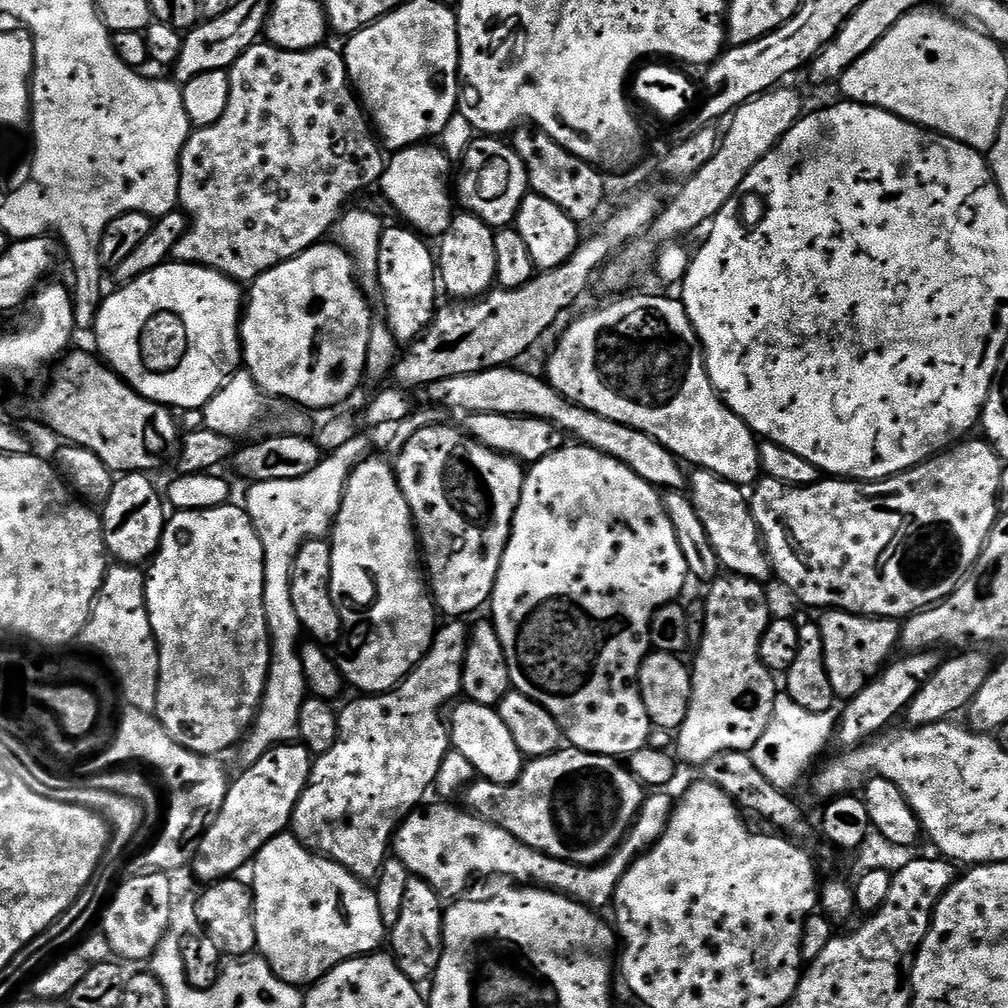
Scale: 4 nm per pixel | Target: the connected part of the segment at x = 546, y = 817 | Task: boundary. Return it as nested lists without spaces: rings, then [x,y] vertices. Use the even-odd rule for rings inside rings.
[[[571,746],[549,756],[529,759],[522,774],[513,784],[495,784],[477,778],[468,785],[467,807],[483,820],[489,820],[500,828],[505,828],[514,838],[539,852],[550,854],[559,860],[569,860],[575,864],[598,864],[607,858],[636,820],[644,804],[646,789],[638,778],[615,756],[599,756]]]

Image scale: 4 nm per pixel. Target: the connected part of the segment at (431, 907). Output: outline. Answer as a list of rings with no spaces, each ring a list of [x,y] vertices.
[[[409,875],[406,895],[402,898],[402,911],[398,914],[398,922],[394,922],[390,930],[390,952],[402,974],[414,982],[431,981],[436,973],[440,953],[444,950],[444,910],[440,893],[422,878]]]

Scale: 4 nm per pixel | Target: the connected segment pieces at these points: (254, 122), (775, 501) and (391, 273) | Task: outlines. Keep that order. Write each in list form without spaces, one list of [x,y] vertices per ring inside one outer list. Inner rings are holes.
[[[258,42],[250,46],[227,69],[230,78],[230,103],[226,105],[226,114],[214,122],[214,126],[197,128],[189,136],[186,146],[180,155],[180,202],[179,207],[187,212],[190,221],[186,234],[178,238],[178,246],[174,246],[171,254],[173,261],[181,264],[201,264],[204,268],[213,268],[226,274],[237,282],[251,282],[258,279],[266,270],[302,254],[307,248],[313,248],[321,243],[324,236],[335,229],[342,213],[359,192],[368,187],[379,185],[380,175],[384,173],[386,163],[382,145],[374,135],[373,125],[366,115],[348,78],[346,62],[339,51],[329,46],[311,48],[305,52],[291,52],[275,48],[273,44]]]
[[[965,439],[957,442],[947,450],[931,456],[918,466],[905,472],[899,472],[885,480],[846,480],[843,478],[821,478],[817,484],[805,488],[792,488],[777,480],[761,479],[751,489],[750,503],[760,535],[764,537],[764,546],[768,549],[768,559],[772,562],[775,579],[781,580],[804,604],[819,610],[839,610],[852,612],[855,616],[890,616],[907,618],[919,612],[922,608],[931,608],[934,604],[948,597],[957,588],[964,577],[972,571],[976,559],[982,554],[984,543],[992,532],[998,519],[998,501],[1000,499],[1000,470],[1002,461],[997,452],[992,449],[987,439]]]
[[[385,227],[378,246],[378,277],[382,288],[388,291],[388,317],[386,323],[392,329],[392,337],[407,346],[428,329],[438,311],[438,260],[428,249],[429,241],[419,232],[407,227]]]

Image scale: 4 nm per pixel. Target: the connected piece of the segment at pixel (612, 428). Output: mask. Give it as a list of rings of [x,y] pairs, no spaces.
[[[520,366],[487,368],[474,374],[462,374],[454,378],[439,380],[427,385],[423,389],[422,395],[432,404],[441,404],[444,408],[457,408],[458,411],[464,412],[463,414],[485,412],[486,414],[510,414],[511,416],[542,418],[546,422],[558,426],[571,439],[573,436],[576,439],[573,441],[577,445],[593,448],[618,462],[622,462],[622,466],[630,466],[630,470],[634,470],[634,474],[638,474],[638,478],[650,482],[658,490],[680,490],[685,487],[685,465],[677,460],[673,452],[666,450],[666,446],[662,446],[657,440],[650,438],[650,434],[646,434],[642,430],[634,430],[630,426],[622,426],[622,422],[610,422],[610,418],[602,418],[602,414],[594,414],[594,410],[586,410],[582,406],[570,402],[562,394],[558,394],[558,390],[554,390],[554,386],[549,384],[543,375],[531,376],[530,373],[523,372],[522,369],[516,367]]]

